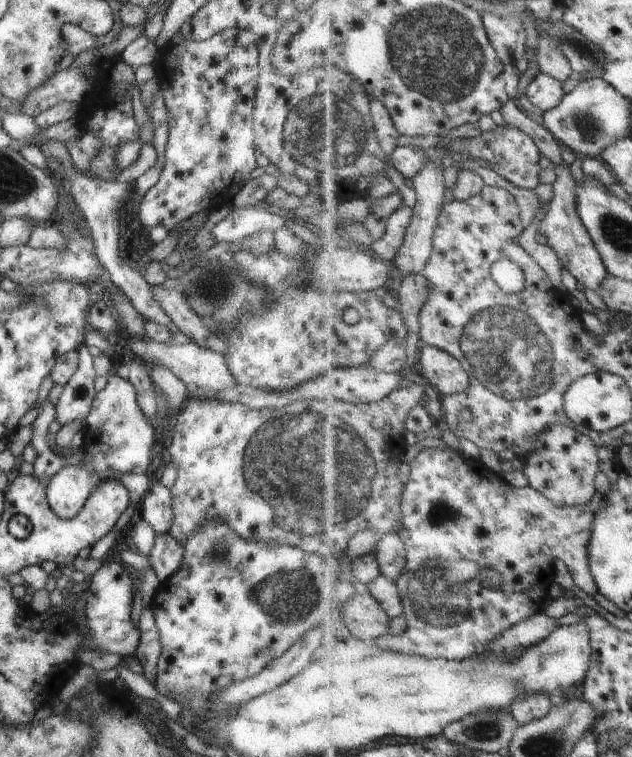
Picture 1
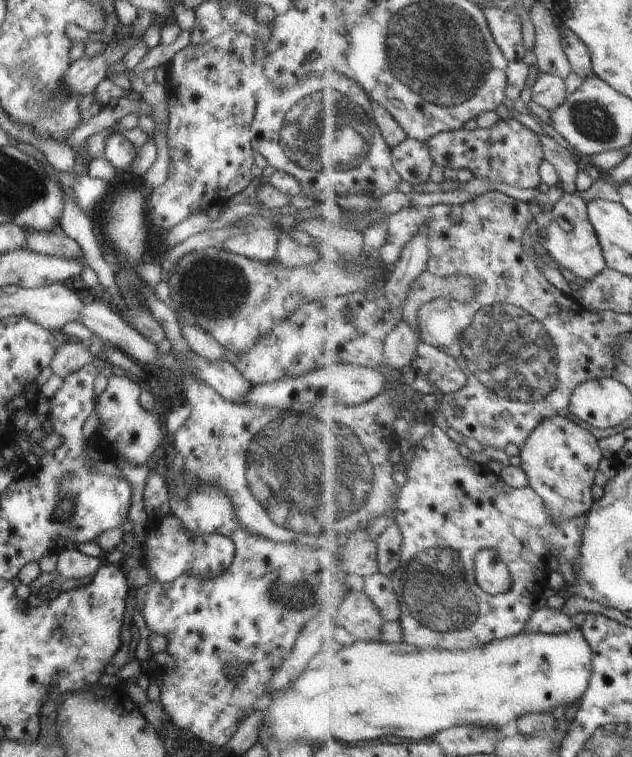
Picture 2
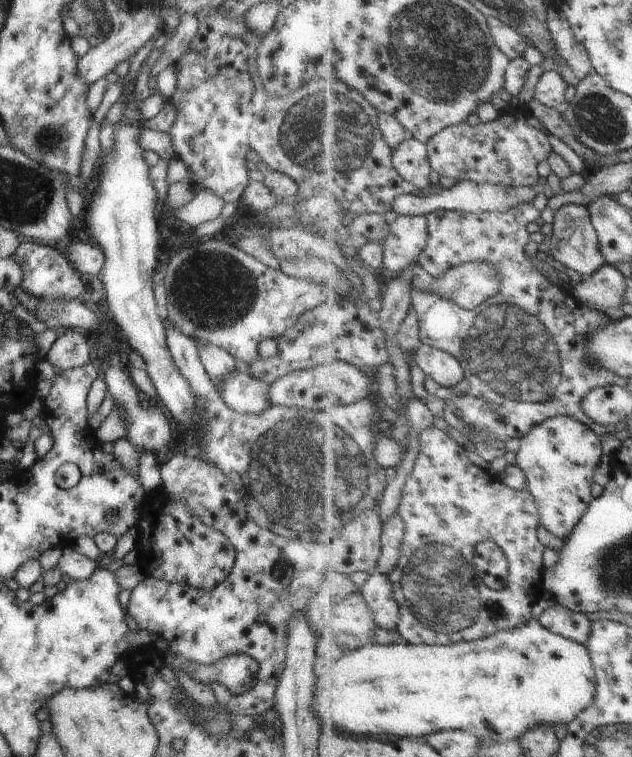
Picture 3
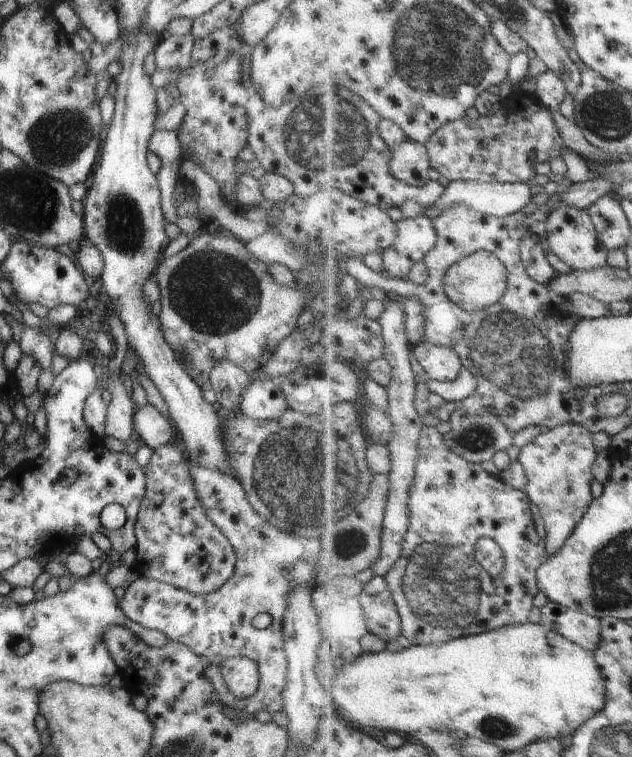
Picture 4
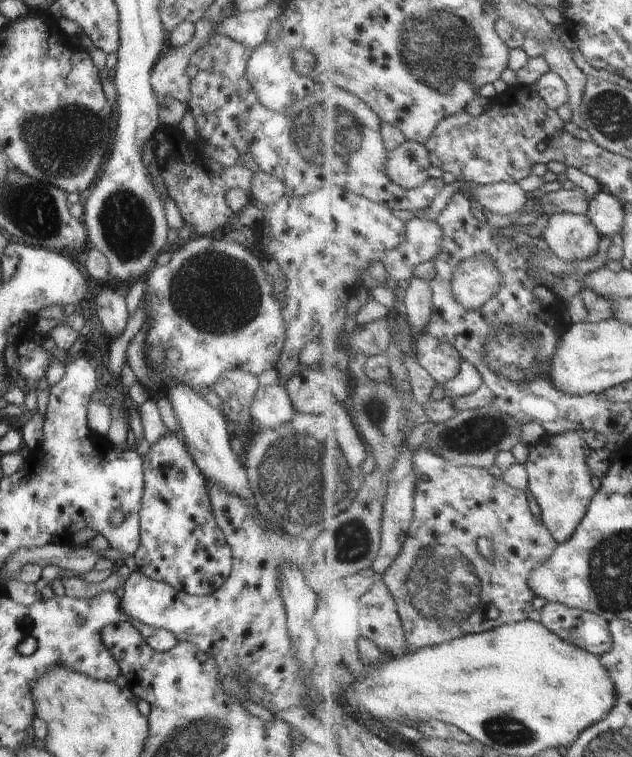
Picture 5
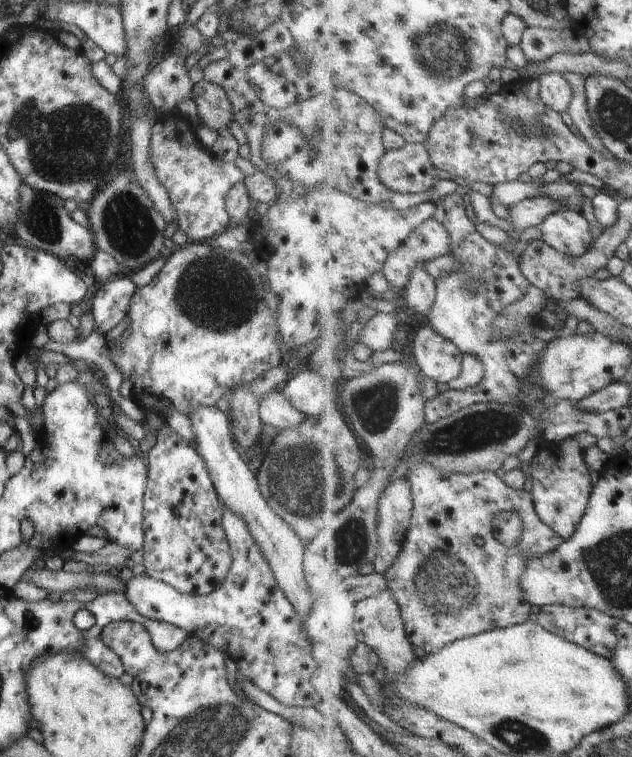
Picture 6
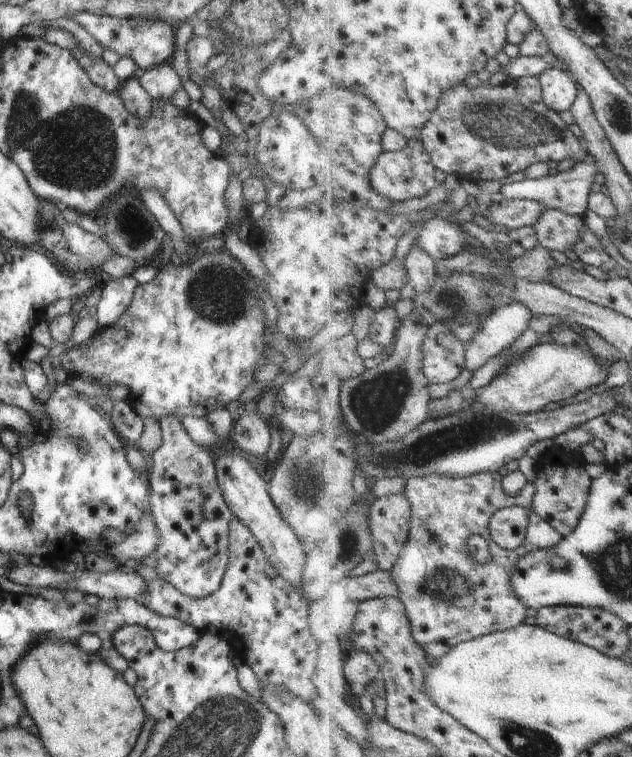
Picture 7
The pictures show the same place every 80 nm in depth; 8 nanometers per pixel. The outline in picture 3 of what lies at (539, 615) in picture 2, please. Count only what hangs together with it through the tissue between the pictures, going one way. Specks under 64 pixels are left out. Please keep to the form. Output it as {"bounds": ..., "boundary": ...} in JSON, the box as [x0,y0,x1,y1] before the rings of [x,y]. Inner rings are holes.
{"bounds":[538,602,594,647],"boundary":[[[557,602],[543,610],[538,621],[551,632],[562,635],[567,640],[575,640],[586,647],[594,623],[585,613],[574,612]]]}

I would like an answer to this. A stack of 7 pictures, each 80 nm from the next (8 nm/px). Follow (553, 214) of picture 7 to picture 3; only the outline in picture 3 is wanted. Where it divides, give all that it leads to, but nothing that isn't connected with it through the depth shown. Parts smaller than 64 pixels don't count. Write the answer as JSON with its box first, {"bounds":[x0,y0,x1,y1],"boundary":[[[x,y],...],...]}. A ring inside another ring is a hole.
{"bounds":[544,203,607,277],"boundary":[[[563,203],[563,206],[554,211],[552,222],[552,236],[544,242],[549,254],[561,264],[575,270],[579,275],[590,277],[603,265],[607,264],[605,255],[600,247],[598,232],[595,230],[590,210],[585,205]]]}

